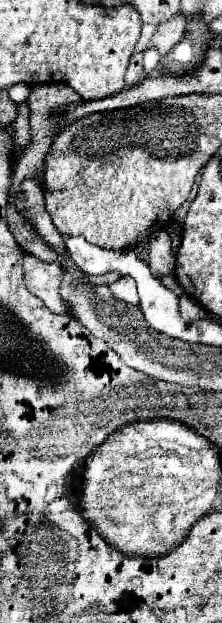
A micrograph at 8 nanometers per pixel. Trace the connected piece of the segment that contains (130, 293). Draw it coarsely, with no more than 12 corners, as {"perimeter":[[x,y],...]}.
{"perimeter":[[121,276],[111,284],[119,300],[137,304],[133,278]]}

